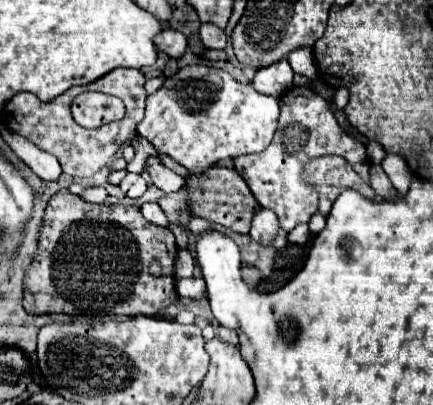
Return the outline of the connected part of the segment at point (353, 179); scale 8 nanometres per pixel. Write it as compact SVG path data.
M321 156L307 162L305 180L315 186L319 194L319 212L323 216L329 214L333 202L345 188L353 188L361 196L365 194L369 200L377 198L375 190L369 184L361 182L361 178L357 178L357 174L341 156Z

